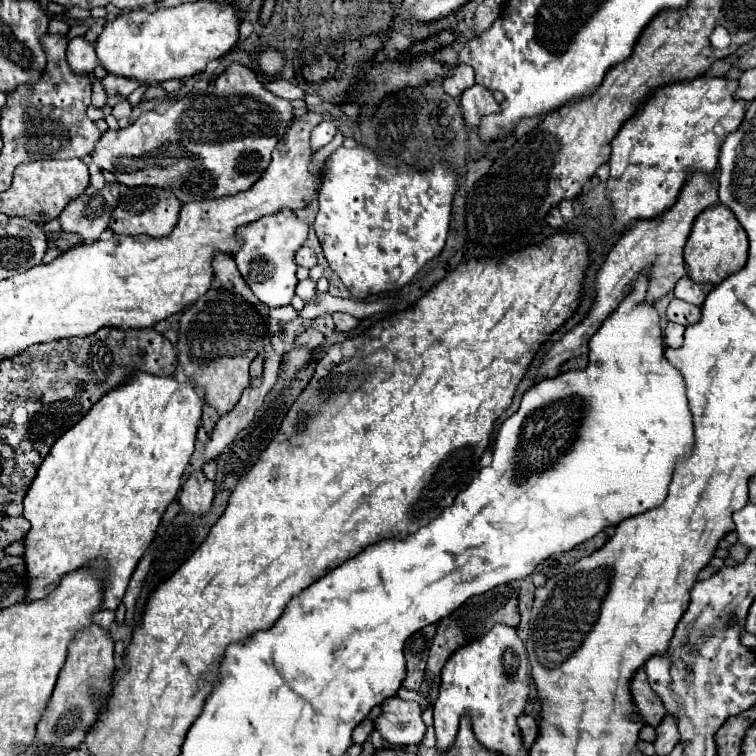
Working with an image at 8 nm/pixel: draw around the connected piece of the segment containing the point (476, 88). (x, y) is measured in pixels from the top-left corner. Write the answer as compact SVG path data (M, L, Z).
M474 84L468 90L464 90L460 96L460 104L462 104L464 120L472 128L480 124L480 118L484 114L494 114L500 110L500 104L494 100L492 92L480 84Z

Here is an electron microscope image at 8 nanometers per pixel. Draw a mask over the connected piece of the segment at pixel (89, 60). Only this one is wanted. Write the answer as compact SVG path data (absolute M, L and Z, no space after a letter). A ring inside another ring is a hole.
M72 38L68 44L68 64L78 76L88 76L98 66L94 46L84 38Z

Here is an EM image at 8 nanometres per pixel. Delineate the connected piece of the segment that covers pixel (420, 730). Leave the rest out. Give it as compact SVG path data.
M398 696L388 698L382 704L382 714L376 718L374 728L388 744L396 748L416 746L426 734L422 708L416 702L406 702Z

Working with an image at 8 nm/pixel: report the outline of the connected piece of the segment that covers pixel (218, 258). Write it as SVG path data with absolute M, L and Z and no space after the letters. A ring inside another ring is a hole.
M216 252L214 258L212 258L212 270L214 270L214 278L218 278L224 284L224 288L240 294L244 300L248 300L250 304L254 304L262 316L268 316L266 308L260 306L258 298L250 292L250 288L242 280L242 276L240 276L240 272L238 272L238 268L234 264L234 258L230 254L224 254L224 252L218 254Z

